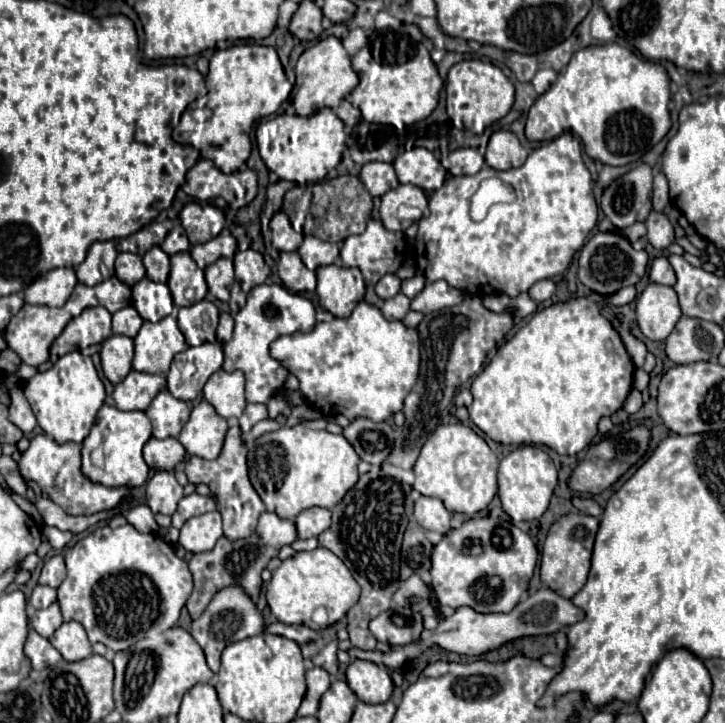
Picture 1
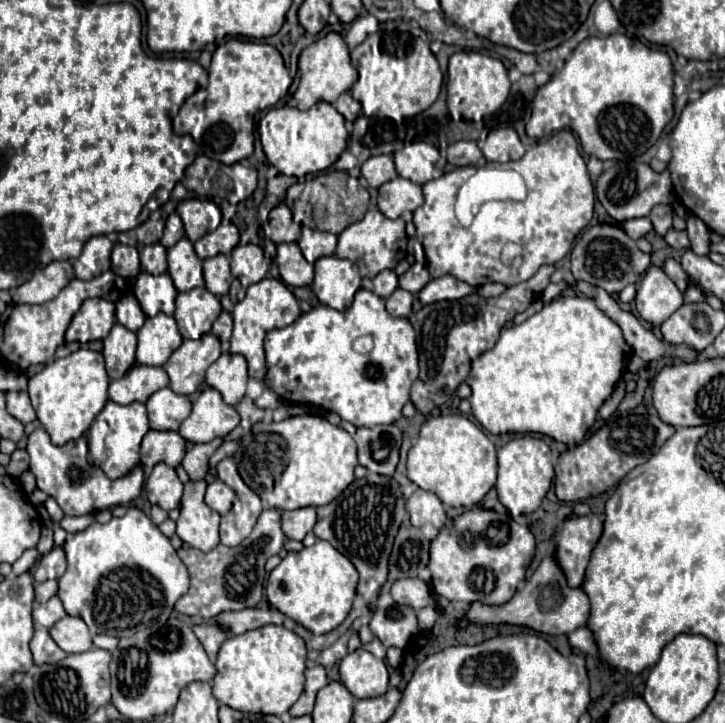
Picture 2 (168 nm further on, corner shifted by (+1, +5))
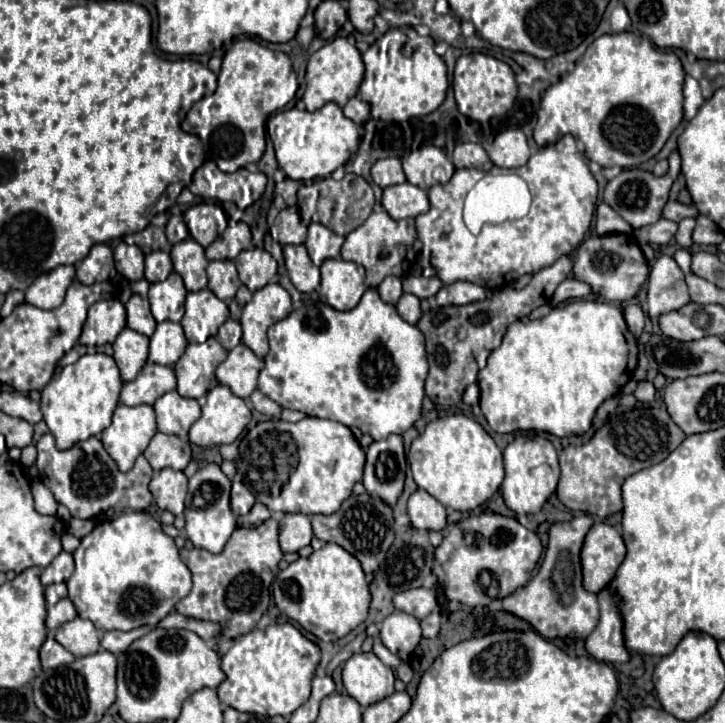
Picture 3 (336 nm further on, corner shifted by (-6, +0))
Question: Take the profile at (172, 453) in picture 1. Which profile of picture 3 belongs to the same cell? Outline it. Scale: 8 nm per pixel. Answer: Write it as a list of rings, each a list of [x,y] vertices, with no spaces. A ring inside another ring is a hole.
[[[156,433],[150,441],[150,445],[146,447],[144,457],[148,459],[148,463],[152,465],[154,471],[160,471],[166,467],[170,467],[174,471],[182,471],[190,463],[192,451],[190,451],[190,445],[184,443],[180,437]]]

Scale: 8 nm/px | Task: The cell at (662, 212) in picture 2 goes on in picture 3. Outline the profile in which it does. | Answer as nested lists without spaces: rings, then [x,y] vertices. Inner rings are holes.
[[[670,199],[664,207],[664,217],[670,221],[682,221],[684,217],[698,217],[698,209],[694,205],[684,205],[680,201]]]

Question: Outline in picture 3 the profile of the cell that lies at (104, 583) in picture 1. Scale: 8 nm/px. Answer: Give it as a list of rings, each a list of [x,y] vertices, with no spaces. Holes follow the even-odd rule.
[[[126,511],[112,521],[96,525],[92,533],[82,537],[80,547],[74,551],[74,561],[76,571],[66,583],[68,597],[74,603],[78,615],[90,619],[102,631],[130,631],[140,625],[156,625],[192,589],[192,575],[180,561],[174,539],[168,537],[160,529],[160,523],[146,511]]]

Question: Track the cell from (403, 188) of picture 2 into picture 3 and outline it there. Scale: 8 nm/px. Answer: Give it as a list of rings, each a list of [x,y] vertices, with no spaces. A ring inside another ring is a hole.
[[[408,181],[400,183],[400,185],[386,187],[384,197],[382,197],[382,205],[392,219],[416,217],[416,215],[426,213],[430,209],[426,191],[408,183]]]

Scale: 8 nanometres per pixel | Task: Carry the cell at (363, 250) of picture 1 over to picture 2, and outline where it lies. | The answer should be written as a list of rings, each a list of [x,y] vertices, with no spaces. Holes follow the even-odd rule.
[[[369,210],[361,222],[351,224],[339,234],[339,244],[335,250],[337,258],[347,258],[359,266],[361,276],[373,278],[381,270],[393,270],[399,260],[405,258],[407,248],[407,234],[405,234],[405,222],[403,218],[389,220],[379,210]]]

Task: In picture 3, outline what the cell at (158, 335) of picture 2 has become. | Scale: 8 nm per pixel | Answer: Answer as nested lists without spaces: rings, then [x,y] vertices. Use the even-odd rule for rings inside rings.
[[[162,321],[158,323],[154,335],[150,337],[148,361],[172,367],[182,357],[186,345],[188,341],[184,337],[182,325],[174,321]]]

